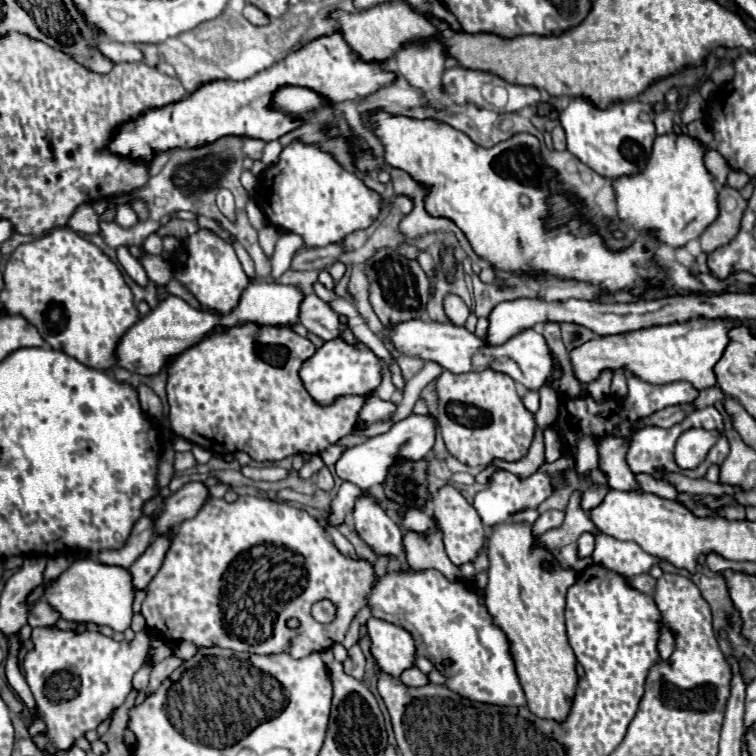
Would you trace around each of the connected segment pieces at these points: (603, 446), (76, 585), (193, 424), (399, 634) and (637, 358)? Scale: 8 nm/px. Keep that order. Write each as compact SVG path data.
M604 436L604 440L600 440L600 444L598 444L598 468L608 478L610 488L618 488L618 490L640 488L638 482L634 480L632 470L628 468L628 464L624 464L624 452L626 450L628 450L628 440L620 440L620 436Z
M78 558L58 580L46 590L44 598L54 606L64 620L106 624L116 632L124 632L132 620L132 602L136 588L132 588L132 574L128 568L100 564L94 558Z
M254 324L216 328L212 336L206 336L204 340L200 340L200 344L194 344L192 348L188 348L188 352L180 352L176 360L170 360L166 364L166 392L170 402L172 430L188 442L210 450L212 454L246 452L252 460L258 462L278 462L286 456L304 452L320 454L338 438L354 430L356 416L366 396L338 398L330 406L316 404L298 376L302 362L308 360L314 350L316 346L308 338L298 336L290 328L260 328Z
M370 618L366 622L370 636L370 654L382 674L400 676L414 662L414 640L412 636L390 622Z
M690 320L682 324L666 324L642 328L636 332L626 332L624 336L596 336L576 348L572 348L570 362L574 376L590 384L600 376L602 370L626 370L632 376L648 384L670 384L670 382L690 382L696 390L716 386L714 364L720 360L726 344L730 342L728 330L738 324L736 320Z

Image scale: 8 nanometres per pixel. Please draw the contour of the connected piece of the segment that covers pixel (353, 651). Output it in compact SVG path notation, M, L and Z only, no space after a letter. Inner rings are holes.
M354 644L354 646L348 650L348 658L346 658L346 662L344 662L344 670L346 670L346 674L362 680L362 676L364 676L364 666L366 666L366 658L364 658L360 646Z

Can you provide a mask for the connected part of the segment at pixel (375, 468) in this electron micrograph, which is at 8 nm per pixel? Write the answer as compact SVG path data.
M410 414L408 418L396 422L386 434L368 438L366 442L362 442L358 446L346 448L336 462L336 474L342 480L348 480L348 482L360 486L362 490L368 490L374 484L382 484L386 480L388 468L392 464L396 464L400 458L406 458L406 460L424 458L434 446L434 434L436 434L436 422L434 422L432 414L426 414L426 416Z

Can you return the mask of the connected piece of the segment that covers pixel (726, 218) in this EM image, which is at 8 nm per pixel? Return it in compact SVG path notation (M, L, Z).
M730 186L720 190L718 204L720 204L720 216L700 236L704 252L712 252L720 246L726 246L730 242L730 236L732 238L736 236L736 232L740 230L742 214L748 206L748 202L742 198L742 194Z

